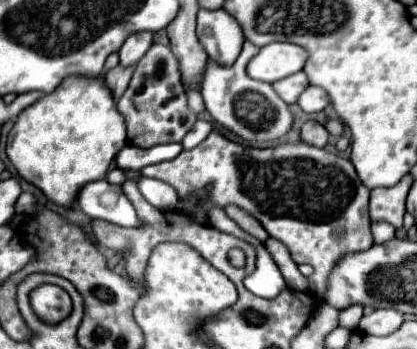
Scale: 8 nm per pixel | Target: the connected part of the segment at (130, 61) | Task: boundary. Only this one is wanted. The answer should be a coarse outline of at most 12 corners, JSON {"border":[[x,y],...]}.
{"border":[[151,31],[129,35],[119,51],[121,65],[135,65],[153,45]]}

